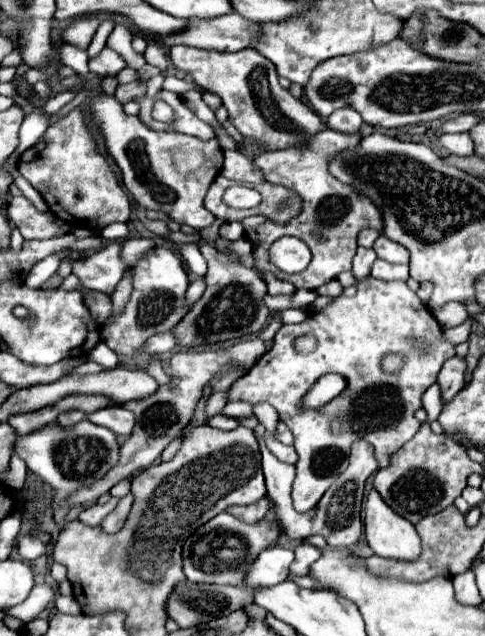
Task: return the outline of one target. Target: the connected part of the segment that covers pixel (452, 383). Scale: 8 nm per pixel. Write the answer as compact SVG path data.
M451 357L445 361L443 369L439 371L437 383L441 385L441 393L443 393L443 401L451 401L461 389L463 389L463 377L465 377L465 369L467 363L463 357Z

